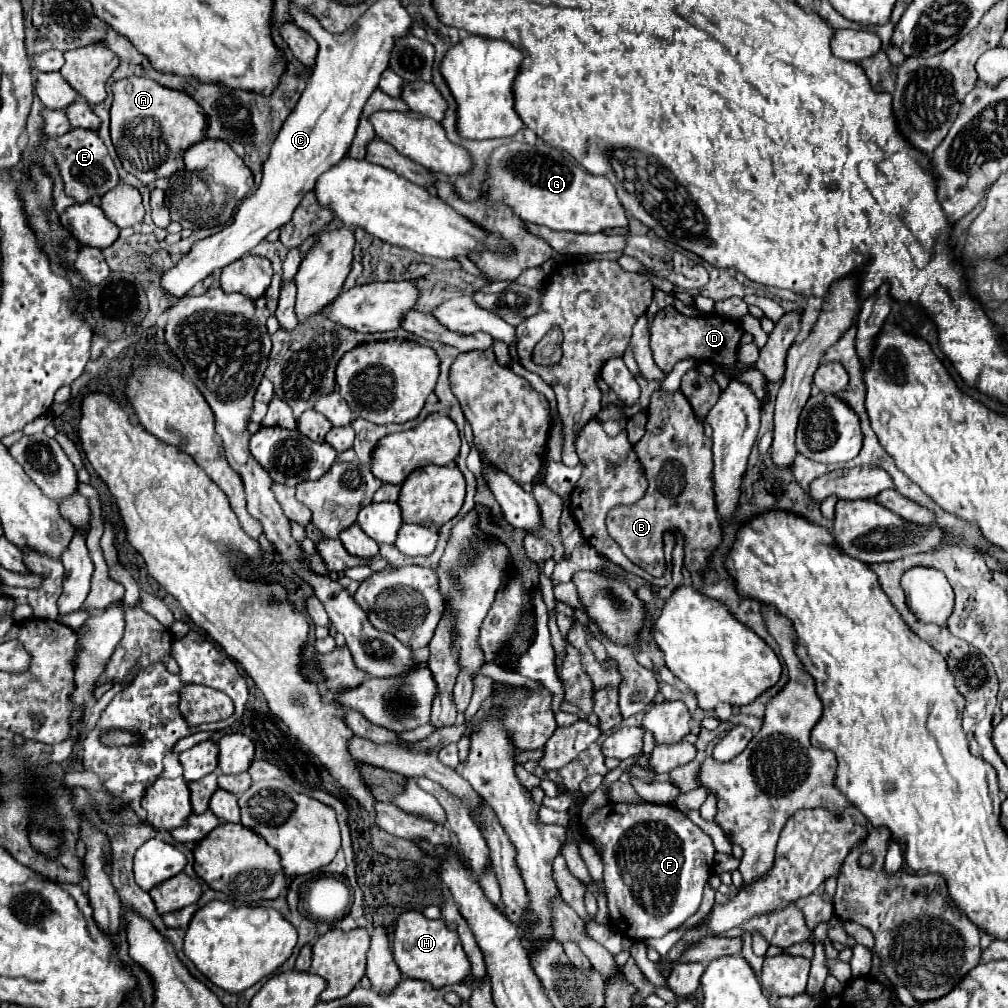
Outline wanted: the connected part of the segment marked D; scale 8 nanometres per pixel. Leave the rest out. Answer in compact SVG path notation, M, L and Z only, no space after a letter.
M667 306L657 312L653 326L651 326L651 350L653 350L655 364L665 374L669 374L681 358L689 358L689 356L707 360L707 362L715 362L715 364L733 366L737 362L737 348L739 348L739 340L743 336L741 328L743 326L737 320L729 320L729 318L715 316L715 314L687 318L687 316L679 314L673 306Z

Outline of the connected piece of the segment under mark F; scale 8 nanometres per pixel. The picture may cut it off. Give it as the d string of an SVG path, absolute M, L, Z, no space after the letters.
M609 802L583 824L587 842L601 848L611 922L633 940L661 938L691 918L713 874L711 838L675 806Z

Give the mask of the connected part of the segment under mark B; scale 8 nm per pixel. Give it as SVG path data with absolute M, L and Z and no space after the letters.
M657 388L651 394L649 404L649 422L647 432L641 442L635 444L635 452L639 456L639 462L645 468L649 488L641 500L629 506L613 508L611 514L607 514L607 530L611 538L615 538L627 558L631 558L639 568L647 570L653 577L661 577L667 566L663 551L663 532L679 528L685 536L685 568L691 570L693 584L701 584L701 570L707 568L711 550L715 550L721 544L721 524L715 508L715 492L713 492L713 454L711 454L711 438L703 434L703 424L691 410L691 404L687 404L687 398L681 390L667 392L663 388Z

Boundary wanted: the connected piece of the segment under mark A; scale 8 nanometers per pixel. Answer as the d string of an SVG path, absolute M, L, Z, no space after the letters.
M123 78L111 84L113 106L111 106L111 140L115 144L117 156L127 172L137 176L143 184L155 182L155 178L169 178L183 168L183 152L195 142L205 138L205 116L203 108L191 100L189 94L179 90L169 90L151 78Z

